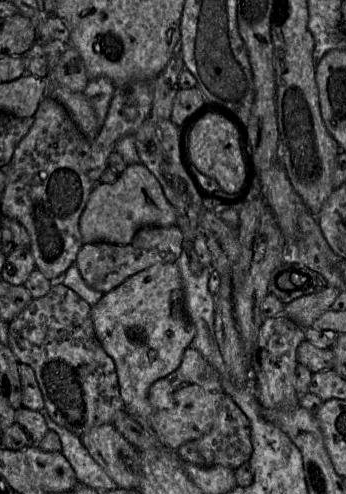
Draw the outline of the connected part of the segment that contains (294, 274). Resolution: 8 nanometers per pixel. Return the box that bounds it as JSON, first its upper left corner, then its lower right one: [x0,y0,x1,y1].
[269,262,328,305]

